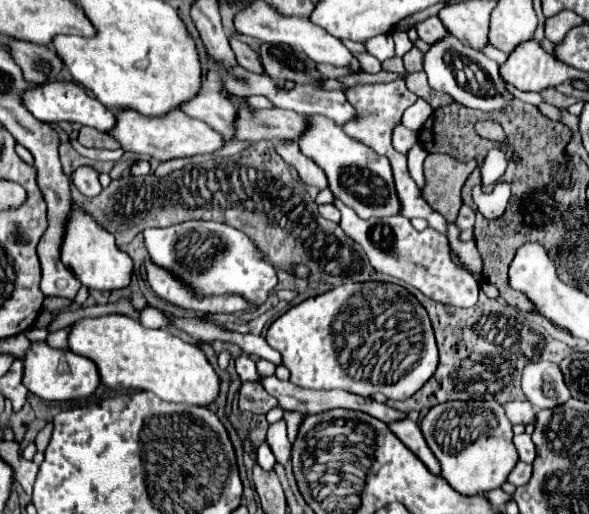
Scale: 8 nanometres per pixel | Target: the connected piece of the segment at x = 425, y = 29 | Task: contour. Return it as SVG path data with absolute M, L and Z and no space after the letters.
M429 16L427 20L417 22L415 24L415 30L417 30L417 36L421 40L425 40L427 44L431 44L431 40L439 40L439 36L445 36L447 34L447 30L443 28L443 24L439 24L439 18L437 16Z

